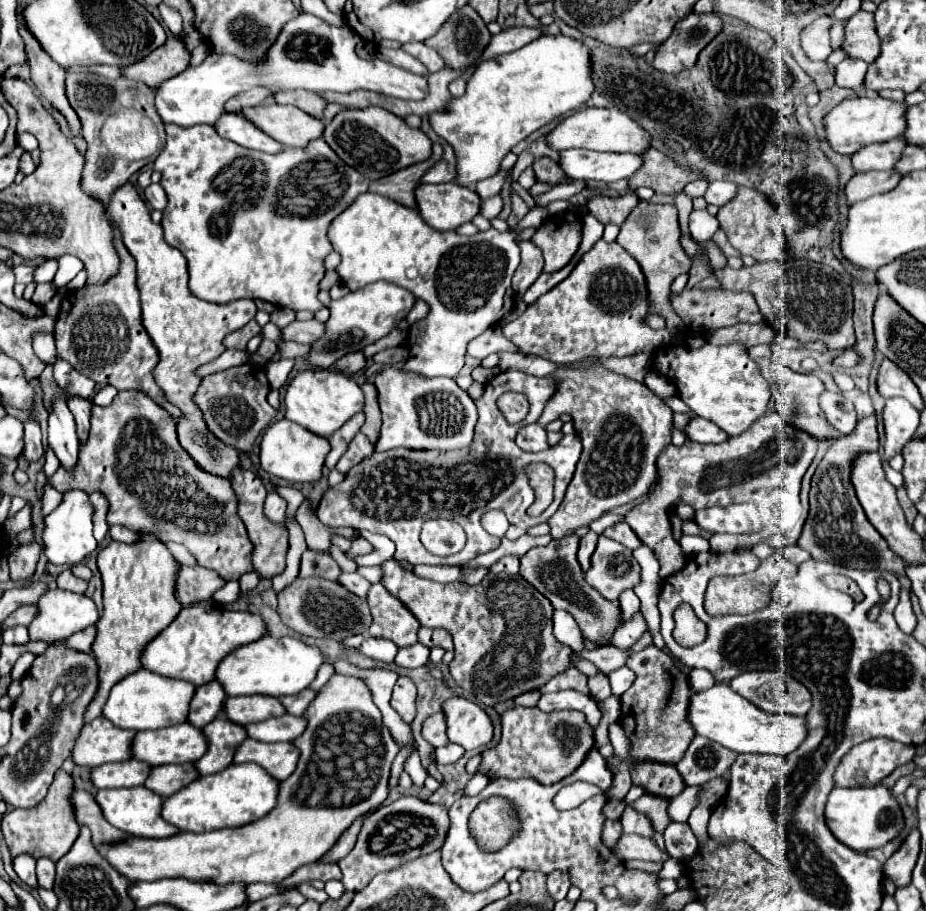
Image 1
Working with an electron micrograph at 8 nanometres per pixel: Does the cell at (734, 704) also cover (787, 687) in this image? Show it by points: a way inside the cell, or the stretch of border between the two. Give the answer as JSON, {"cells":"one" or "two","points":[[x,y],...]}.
{"cells":"two","points":[[729,682],[733,690],[736,690],[742,697],[745,697],[756,707],[764,711],[805,716]]}

